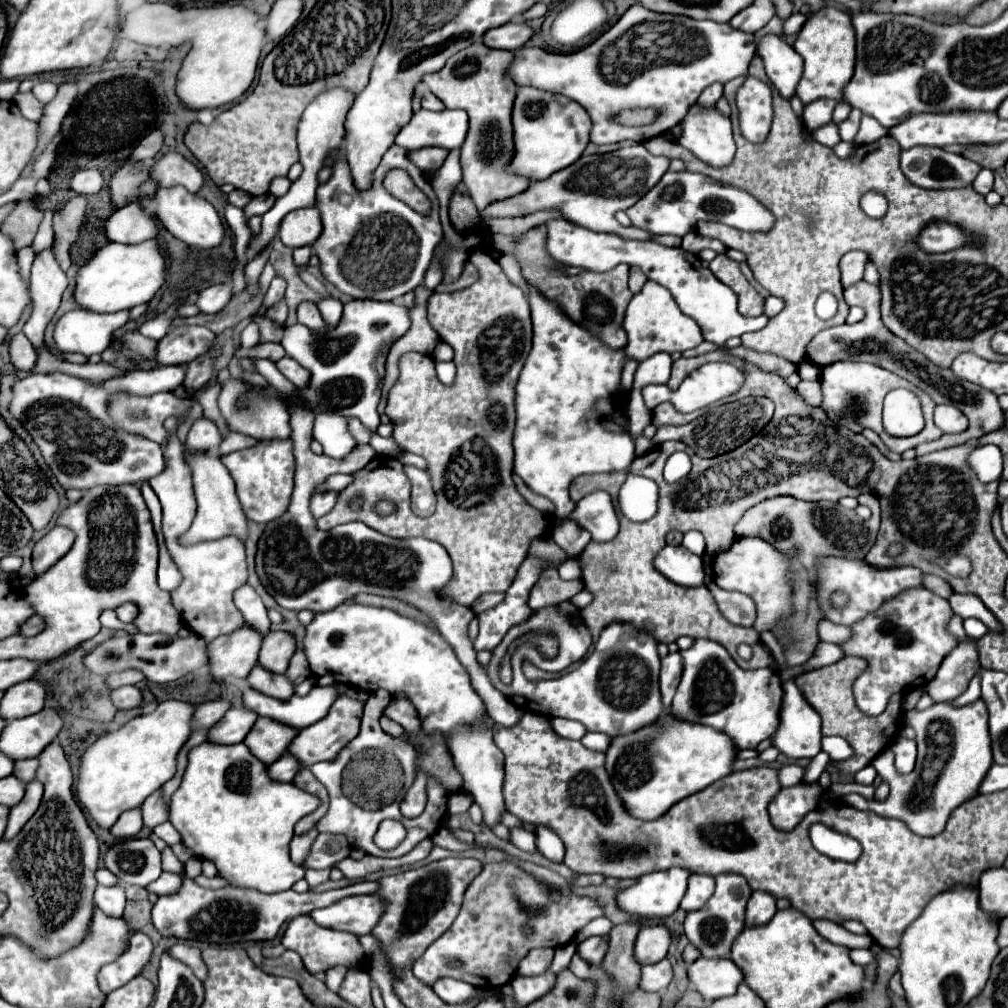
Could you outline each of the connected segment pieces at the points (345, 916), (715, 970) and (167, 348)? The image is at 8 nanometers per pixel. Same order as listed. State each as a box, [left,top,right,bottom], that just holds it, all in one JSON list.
[[310,894,386,936],[688,958,744,1002],[158,326,216,364]]

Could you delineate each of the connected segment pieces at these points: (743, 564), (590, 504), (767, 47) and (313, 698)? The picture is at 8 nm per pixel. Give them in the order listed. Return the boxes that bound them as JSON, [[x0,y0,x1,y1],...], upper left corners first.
[[712,536,792,634],[570,490,618,542],[758,36,804,100],[242,686,336,728]]

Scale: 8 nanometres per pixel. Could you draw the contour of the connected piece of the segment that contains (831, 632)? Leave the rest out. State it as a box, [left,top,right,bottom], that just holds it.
[818,620,852,644]

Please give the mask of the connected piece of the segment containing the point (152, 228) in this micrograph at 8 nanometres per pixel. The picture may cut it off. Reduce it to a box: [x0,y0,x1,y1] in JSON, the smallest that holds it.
[106,200,158,244]

